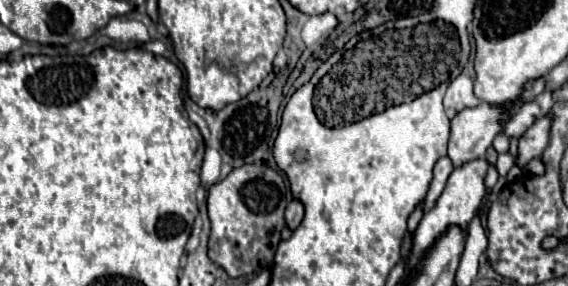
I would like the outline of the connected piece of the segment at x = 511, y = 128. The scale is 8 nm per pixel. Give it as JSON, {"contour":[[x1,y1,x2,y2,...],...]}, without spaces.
{"contour":[[527,102,527,104,523,104,513,116,511,116,511,120,505,124,505,134,511,138,511,136,515,136,515,138,519,138,529,126,533,126,533,122,537,120,537,118,541,118,543,114,541,114,541,108,539,108,539,104,537,102]]}

